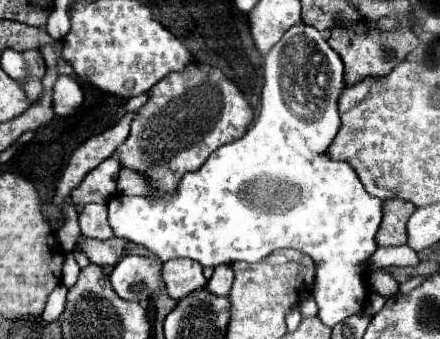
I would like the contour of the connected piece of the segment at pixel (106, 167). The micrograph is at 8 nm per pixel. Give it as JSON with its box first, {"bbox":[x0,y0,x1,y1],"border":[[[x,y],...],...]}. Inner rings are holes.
{"bbox":[72,155,122,205],"border":[[[114,155],[106,161],[102,161],[96,169],[92,169],[80,187],[72,191],[72,201],[76,205],[88,205],[88,203],[108,203],[108,197],[114,195],[114,177],[120,173],[122,163]]]}

